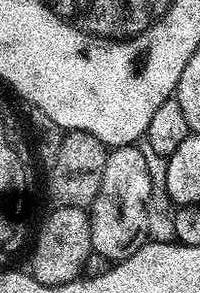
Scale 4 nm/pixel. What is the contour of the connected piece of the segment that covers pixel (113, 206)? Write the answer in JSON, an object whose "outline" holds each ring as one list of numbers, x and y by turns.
{"outline":[[136,145,114,146,107,157,107,165,103,165,103,185,99,185,93,206,88,208,94,251,103,253,110,261,120,261,131,257,131,253,146,243,147,203,151,189,151,176,140,149]]}

